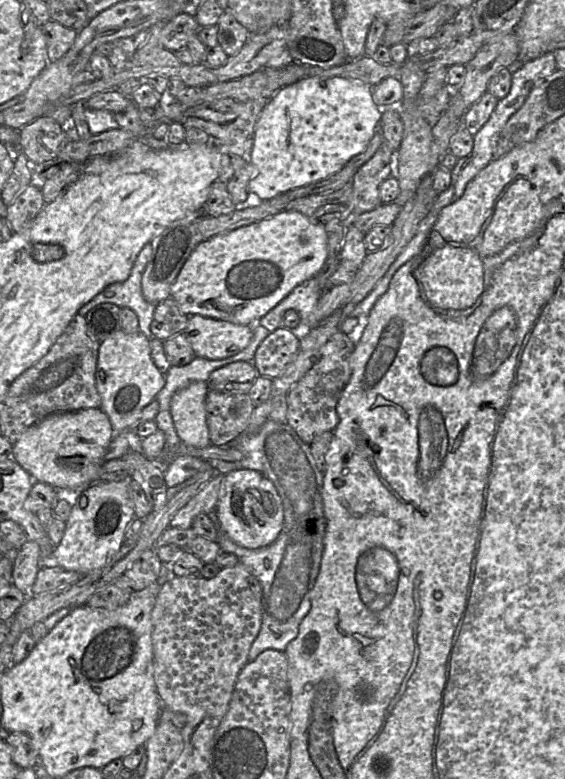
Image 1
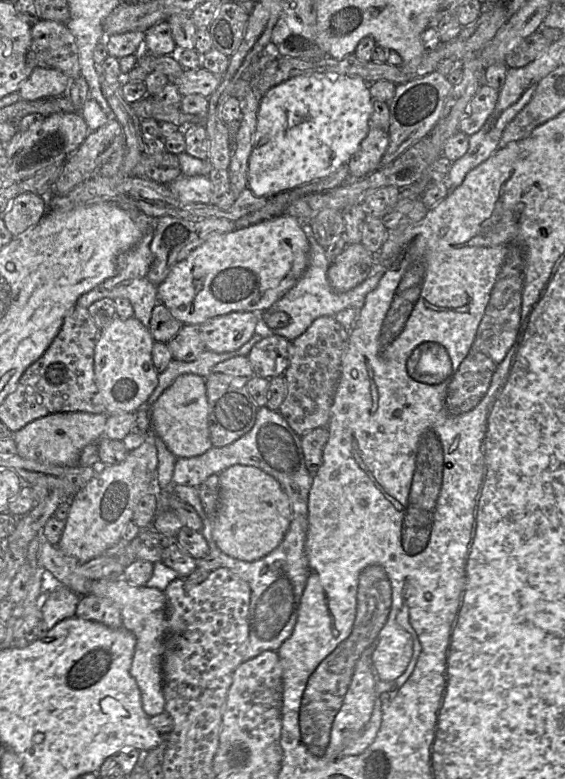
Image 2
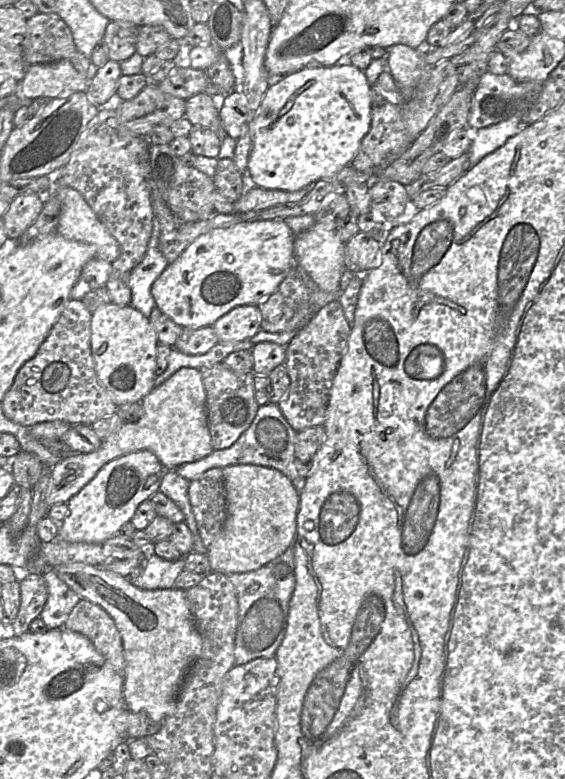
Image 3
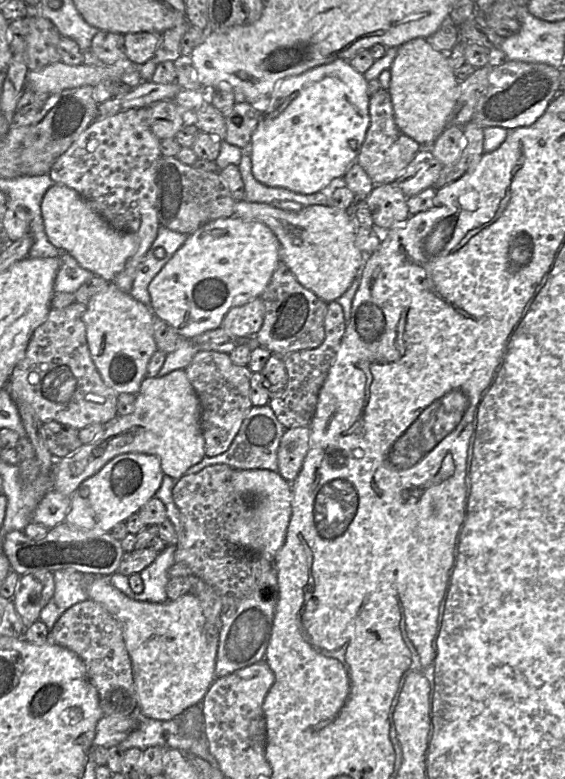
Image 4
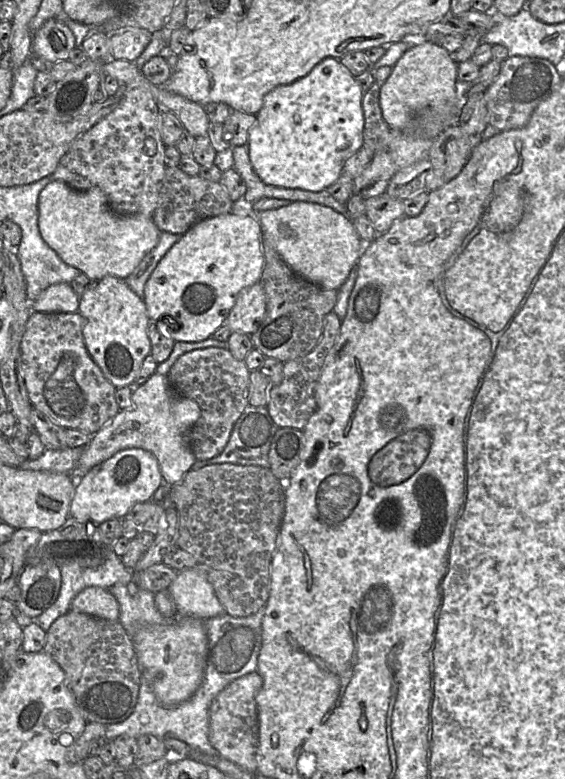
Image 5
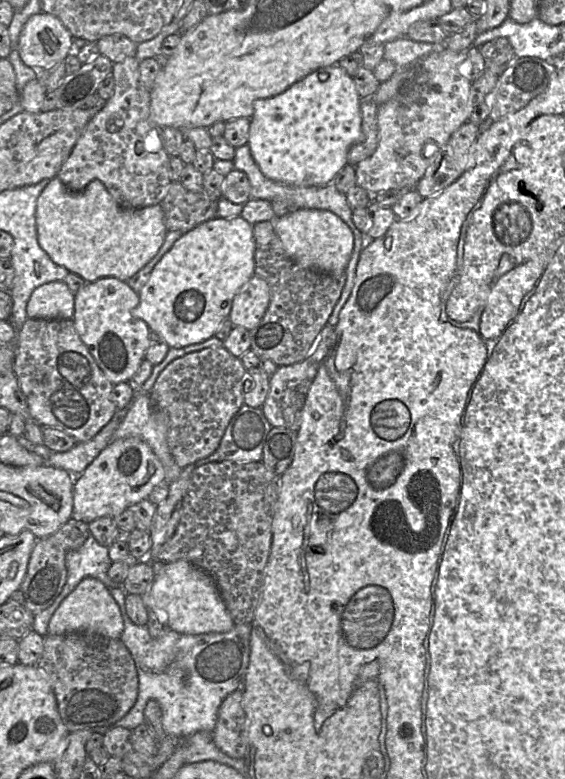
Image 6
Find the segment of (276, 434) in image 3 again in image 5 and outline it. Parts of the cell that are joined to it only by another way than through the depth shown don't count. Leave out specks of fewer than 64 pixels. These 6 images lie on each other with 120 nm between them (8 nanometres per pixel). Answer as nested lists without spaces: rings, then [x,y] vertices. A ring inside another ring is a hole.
[[[248,405],[236,421],[224,450],[209,460],[197,460],[192,470],[220,463],[269,468],[268,453],[278,428],[266,406]]]

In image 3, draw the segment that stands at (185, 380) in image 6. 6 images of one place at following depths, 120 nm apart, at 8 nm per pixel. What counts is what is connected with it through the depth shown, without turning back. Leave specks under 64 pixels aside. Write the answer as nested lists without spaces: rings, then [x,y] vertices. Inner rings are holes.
[[[217,363],[209,368],[200,369],[206,392],[208,428],[214,450],[232,446],[252,424],[259,404],[255,400],[254,372],[238,372]]]

